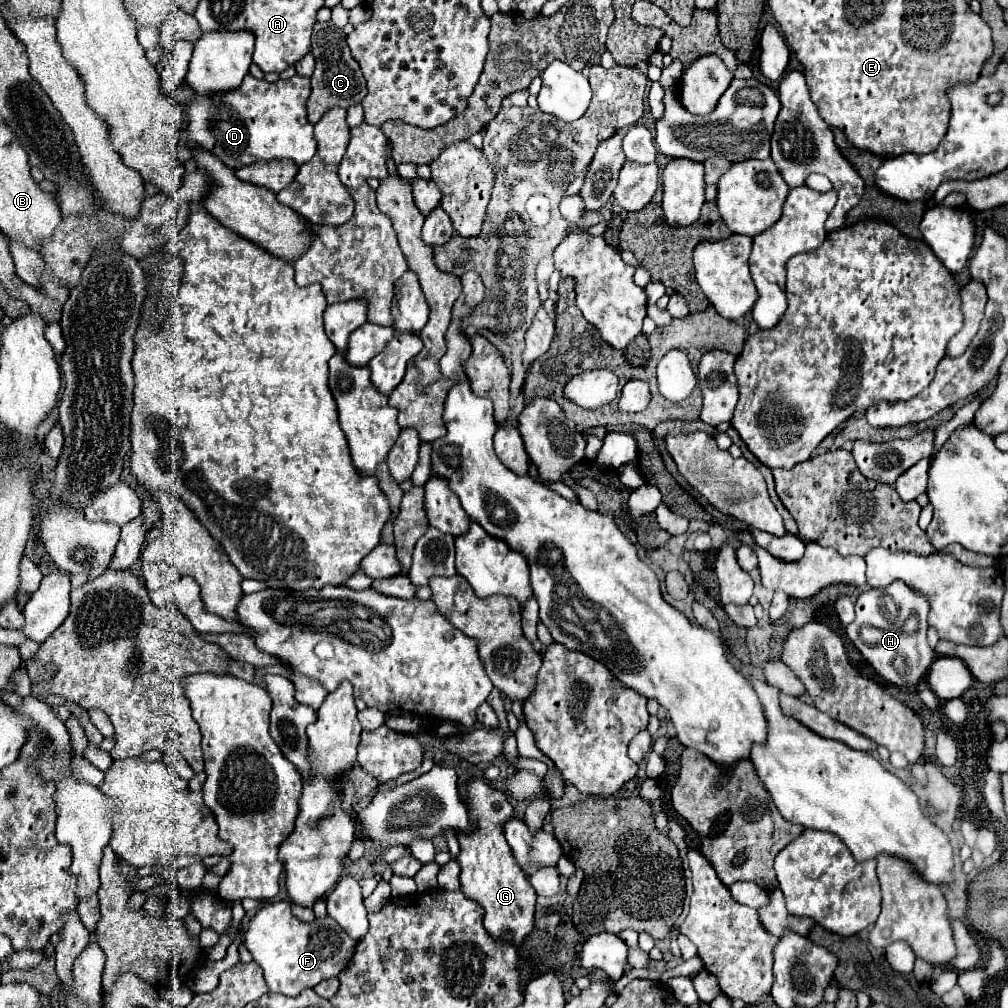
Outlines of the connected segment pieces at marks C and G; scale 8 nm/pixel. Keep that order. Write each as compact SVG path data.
M327 22L315 24L311 36L311 52L315 56L315 72L311 76L311 96L307 100L307 116L309 122L315 124L327 110L331 110L331 106L349 108L359 104L367 94L367 90L365 90L365 78L361 74L357 60L351 56L343 30L331 28L327 26Z
M483 778L467 780L467 806L479 822L479 830L471 834L459 834L459 854L457 862L461 866L461 890L467 898L479 902L485 908L485 930L495 938L509 938L519 944L533 930L535 916L535 890L529 884L529 878L521 872L517 862L511 856L511 848L505 840L503 822L513 818L513 806L503 792L489 786Z

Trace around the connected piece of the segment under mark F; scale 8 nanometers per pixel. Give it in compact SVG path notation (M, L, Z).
M287 902L265 904L249 922L245 936L245 948L253 960L265 970L265 982L271 992L287 994L295 998L305 988L315 988L323 980L337 978L353 956L355 940L351 940L329 916L305 924L291 914Z

